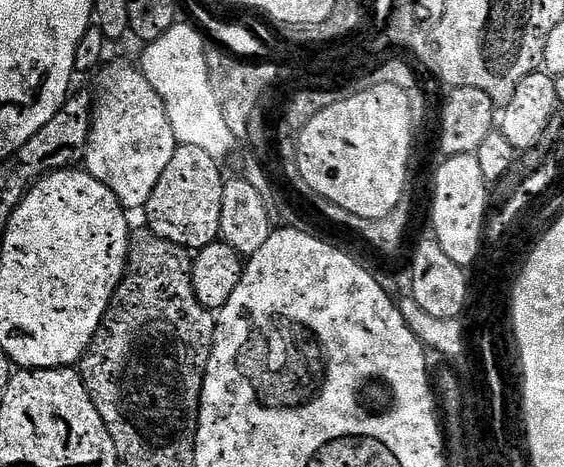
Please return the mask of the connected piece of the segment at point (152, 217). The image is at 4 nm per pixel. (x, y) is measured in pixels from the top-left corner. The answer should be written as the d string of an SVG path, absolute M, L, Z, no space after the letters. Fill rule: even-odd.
M179 145L172 160L168 160L168 168L164 168L164 176L160 176L152 196L146 201L144 215L150 225L149 233L182 246L187 252L203 250L219 241L224 185L221 168L220 162L203 149Z

